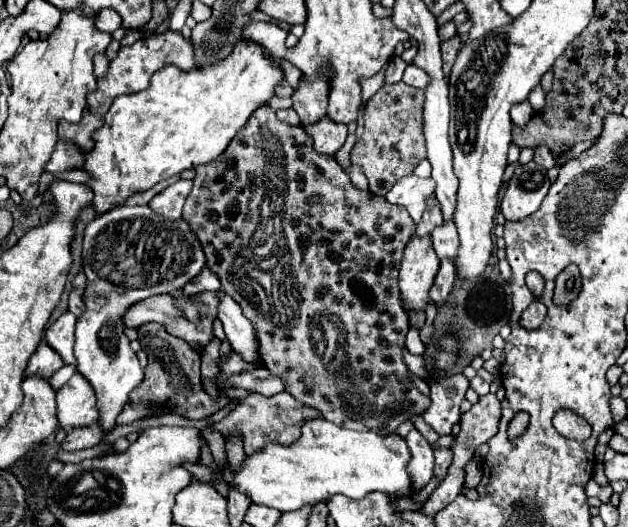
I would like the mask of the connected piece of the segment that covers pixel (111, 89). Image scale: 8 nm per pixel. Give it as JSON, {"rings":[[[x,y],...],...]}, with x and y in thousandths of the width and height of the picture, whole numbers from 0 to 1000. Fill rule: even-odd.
{"rings":[[[263,59],[256,66],[231,70],[231,74],[212,82],[205,89],[193,89],[189,101],[186,101],[186,108],[177,116],[177,123],[170,131],[170,142],[164,142],[164,146],[154,150],[154,173],[139,184],[139,218],[132,218],[132,226],[126,233],[119,233],[119,237],[116,233],[94,233],[94,264],[123,275],[123,283],[132,283],[129,290],[142,290],[148,283],[145,252],[164,237],[164,222],[174,211],[180,188],[189,184],[189,180],[228,173],[237,161],[240,142],[247,135],[260,131],[263,123],[282,123],[291,135],[311,127],[307,85],[301,82],[301,74],[291,74],[288,63]]]}

